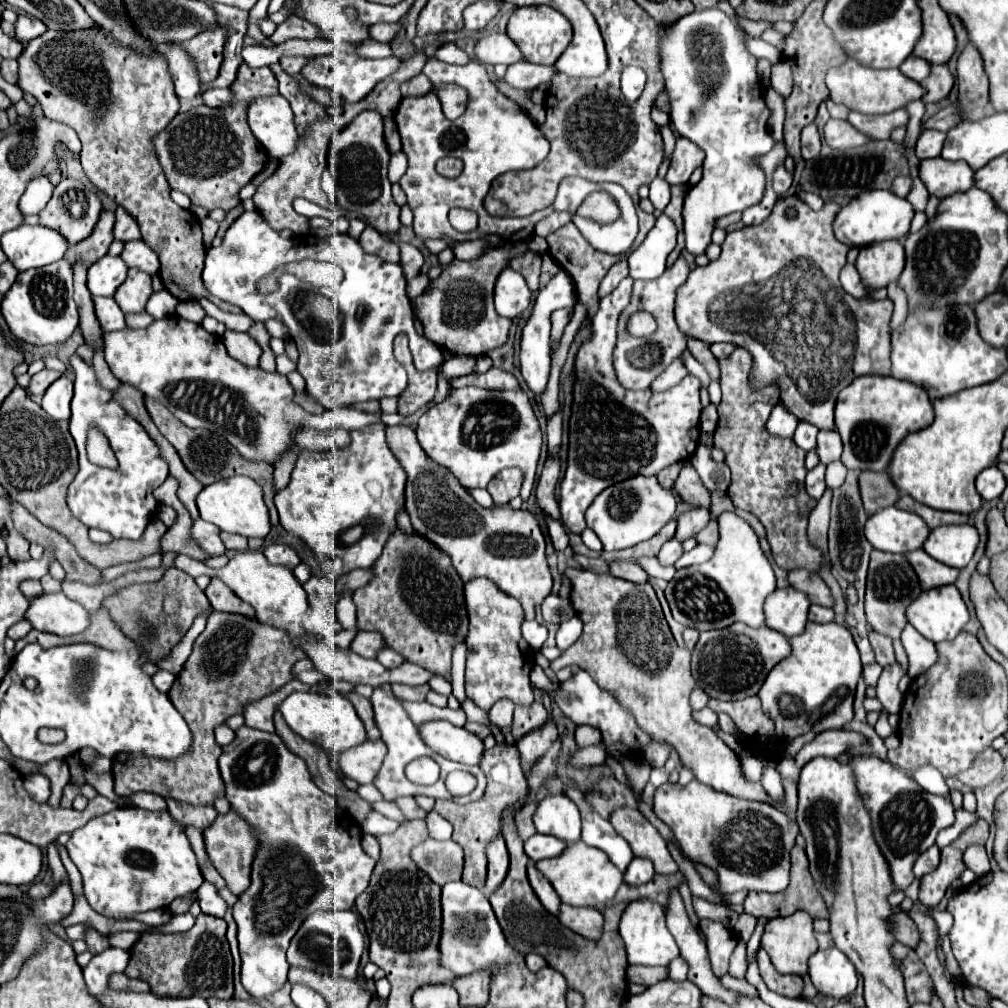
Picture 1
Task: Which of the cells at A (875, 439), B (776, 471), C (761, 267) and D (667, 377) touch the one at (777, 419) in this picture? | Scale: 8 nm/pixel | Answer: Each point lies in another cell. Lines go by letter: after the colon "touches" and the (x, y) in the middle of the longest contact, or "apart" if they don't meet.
A: apart
B: touches (768, 431)
C: touches (789, 412)
D: apart

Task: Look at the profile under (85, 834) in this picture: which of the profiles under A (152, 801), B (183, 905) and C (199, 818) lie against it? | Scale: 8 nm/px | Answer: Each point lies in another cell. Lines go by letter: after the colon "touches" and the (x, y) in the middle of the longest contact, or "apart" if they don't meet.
A: touches (148, 809)
B: touches (180, 898)
C: touches (174, 818)

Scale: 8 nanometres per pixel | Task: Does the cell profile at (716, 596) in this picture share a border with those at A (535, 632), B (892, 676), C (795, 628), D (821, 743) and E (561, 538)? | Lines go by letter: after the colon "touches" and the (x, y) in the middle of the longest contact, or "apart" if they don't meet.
A: apart
B: apart
C: touches (763, 606)
D: apart
E: apart

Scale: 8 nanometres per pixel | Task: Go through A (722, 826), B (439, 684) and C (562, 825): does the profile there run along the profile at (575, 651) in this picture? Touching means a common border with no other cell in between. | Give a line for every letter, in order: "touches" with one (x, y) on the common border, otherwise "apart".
A: touches (738, 796)
B: apart
C: apart

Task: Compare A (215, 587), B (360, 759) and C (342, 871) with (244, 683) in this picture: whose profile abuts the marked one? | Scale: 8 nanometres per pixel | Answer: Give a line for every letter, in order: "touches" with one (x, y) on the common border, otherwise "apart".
A: touches (234, 613)
B: apart
C: touches (220, 770)

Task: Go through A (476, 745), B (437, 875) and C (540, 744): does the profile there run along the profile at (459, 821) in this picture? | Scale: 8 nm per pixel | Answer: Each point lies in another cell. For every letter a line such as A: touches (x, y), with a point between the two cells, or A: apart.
A: touches (482, 757)
B: touches (463, 855)
C: touches (520, 757)

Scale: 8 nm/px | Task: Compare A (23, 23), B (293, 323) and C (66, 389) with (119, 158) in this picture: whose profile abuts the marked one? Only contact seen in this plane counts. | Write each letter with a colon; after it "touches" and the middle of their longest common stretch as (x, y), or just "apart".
A: touches (39, 35)
B: touches (202, 271)
C: apart

